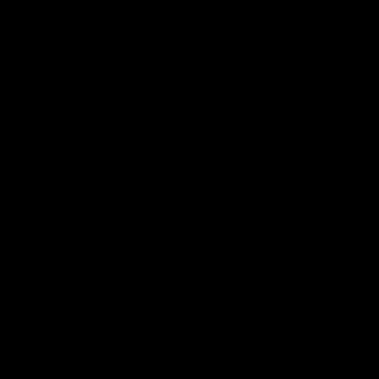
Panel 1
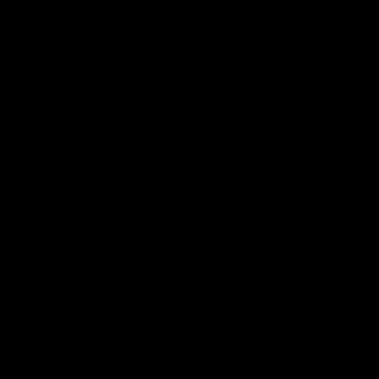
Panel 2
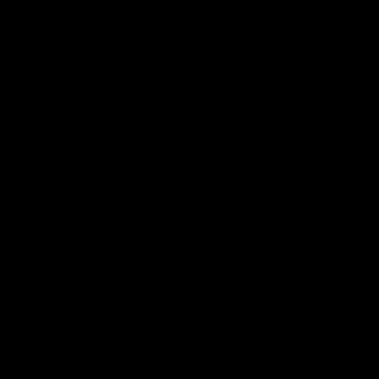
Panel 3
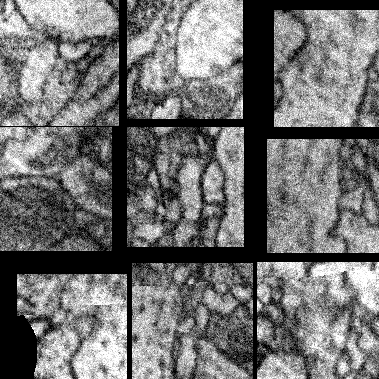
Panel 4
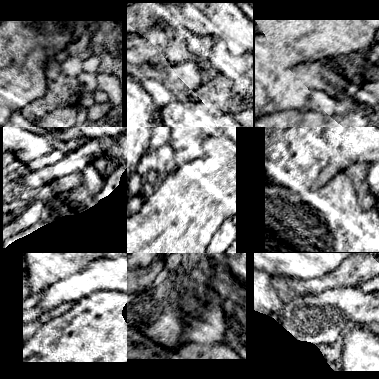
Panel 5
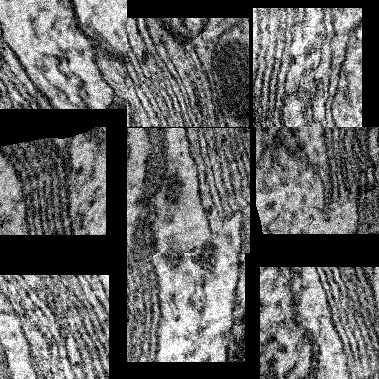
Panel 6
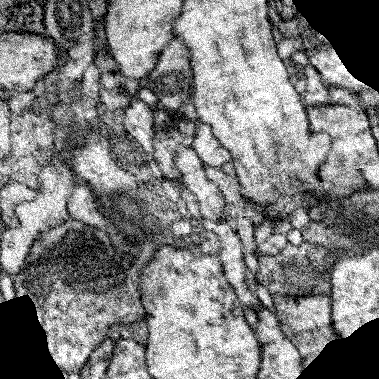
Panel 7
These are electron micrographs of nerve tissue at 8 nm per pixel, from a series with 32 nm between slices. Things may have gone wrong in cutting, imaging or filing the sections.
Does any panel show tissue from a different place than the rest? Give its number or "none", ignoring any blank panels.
6

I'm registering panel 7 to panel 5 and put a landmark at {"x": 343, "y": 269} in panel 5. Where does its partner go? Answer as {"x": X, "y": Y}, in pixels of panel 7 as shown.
{"x": 111, "y": 60}

